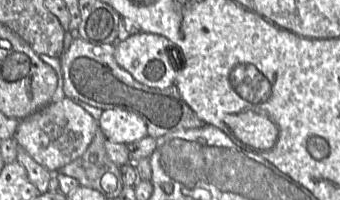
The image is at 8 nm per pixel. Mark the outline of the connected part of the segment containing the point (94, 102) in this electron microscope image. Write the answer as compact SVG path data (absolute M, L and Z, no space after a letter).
M76 37L60 57L63 72L63 91L67 98L78 99L101 110L123 109L140 116L147 126L148 136L161 137L169 132L200 128L205 125L185 102L176 86L152 88L136 81L133 76L118 65L115 60L115 44L91 44Z

